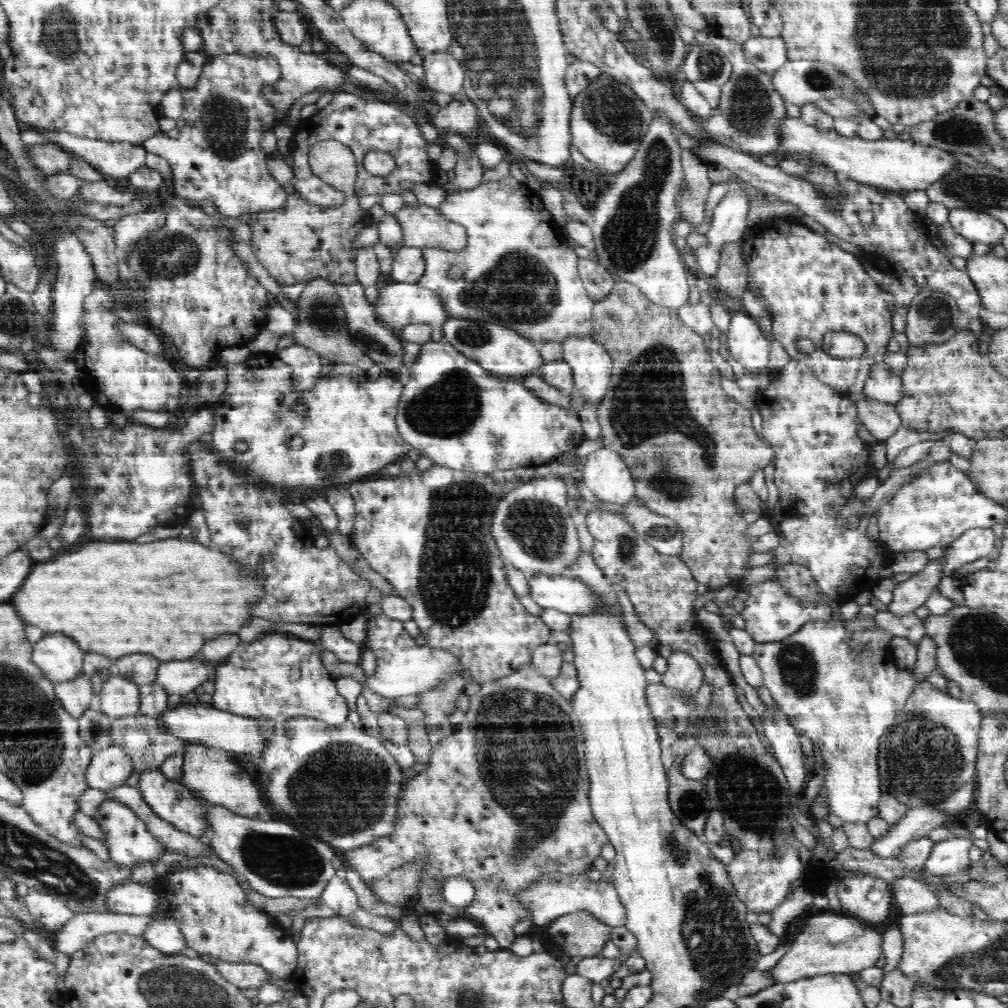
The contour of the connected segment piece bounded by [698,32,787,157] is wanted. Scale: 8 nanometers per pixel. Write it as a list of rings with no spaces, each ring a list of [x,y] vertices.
[[[709,32],[709,42],[721,50],[731,62],[731,77],[721,86],[718,108],[712,109],[710,118],[698,118],[705,138],[720,142],[736,151],[755,157],[785,151],[781,140],[781,125],[787,118],[785,100],[776,93],[772,75],[759,71],[744,57],[743,45],[732,39]]]

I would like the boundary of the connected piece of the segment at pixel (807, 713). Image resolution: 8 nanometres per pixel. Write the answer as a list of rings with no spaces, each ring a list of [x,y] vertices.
[[[857,616],[855,620],[834,621],[809,621],[809,624],[804,624],[804,627],[796,632],[788,639],[780,640],[780,642],[762,642],[755,646],[754,653],[751,655],[761,669],[762,677],[764,677],[764,686],[770,690],[773,699],[779,705],[779,708],[785,713],[790,720],[795,730],[798,730],[800,735],[806,735],[816,742],[821,750],[822,758],[824,759],[824,767],[826,767],[826,774],[824,774],[824,793],[826,794],[826,801],[830,812],[839,816],[843,822],[870,822],[874,816],[879,816],[877,806],[881,798],[880,790],[880,775],[878,768],[879,744],[882,738],[886,735],[887,729],[895,724],[896,715],[900,709],[906,704],[908,696],[912,694],[914,687],[917,685],[916,677],[912,672],[900,671],[896,665],[890,661],[889,648],[890,640],[894,636],[890,632],[885,632],[876,629],[874,625],[874,618]]]

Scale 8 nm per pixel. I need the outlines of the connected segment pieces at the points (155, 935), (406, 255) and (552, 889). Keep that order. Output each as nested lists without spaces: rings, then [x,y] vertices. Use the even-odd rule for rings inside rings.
[[[158,915],[146,926],[142,935],[148,944],[166,954],[180,954],[186,948],[180,925],[169,917]]]
[[[405,245],[394,249],[394,262],[390,270],[390,280],[396,282],[417,283],[424,274],[423,250]]]
[[[587,875],[542,876],[536,884],[528,886],[516,897],[524,907],[530,909],[530,923],[537,926],[549,924],[559,916],[580,912],[580,910],[589,912],[610,927],[624,926],[627,921],[626,909],[621,903],[617,890],[613,883],[607,883],[603,877],[596,883],[591,881]]]

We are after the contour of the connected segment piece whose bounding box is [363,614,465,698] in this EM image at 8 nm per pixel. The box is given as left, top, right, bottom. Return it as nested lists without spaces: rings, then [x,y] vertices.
[[[384,614],[375,615],[368,622],[366,648],[373,651],[378,666],[373,675],[367,676],[367,683],[363,684],[363,688],[386,698],[398,698],[408,694],[419,695],[444,684],[452,675],[465,675],[458,656],[427,645],[417,646],[404,629],[404,622],[391,620]]]

